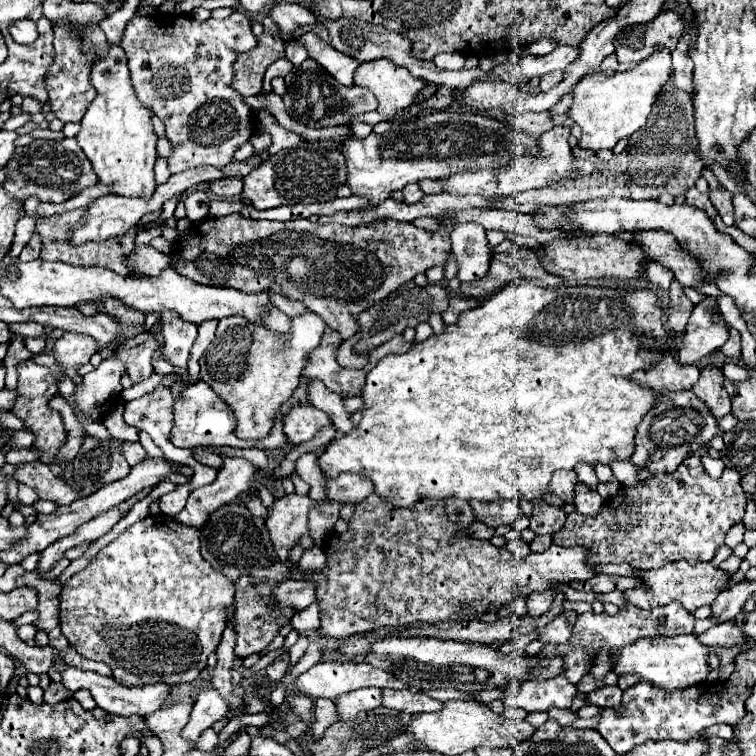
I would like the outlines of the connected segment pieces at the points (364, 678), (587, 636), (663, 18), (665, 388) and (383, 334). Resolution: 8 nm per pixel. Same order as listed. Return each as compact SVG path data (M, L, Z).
M333 662L333 664L315 664L307 672L303 672L297 678L293 692L303 692L303 694L307 694L311 698L319 698L321 696L321 698L329 698L329 700L335 702L345 692L359 690L359 688L369 688L369 686L375 686L375 688L393 688L393 690L405 690L405 688L409 688L409 686L405 686L405 682L397 680L389 672L385 672L381 668L373 668L373 666L365 664L365 662L345 662L345 664Z
M677 602L661 606L661 608L651 608L651 610L641 610L641 608L633 606L633 604L625 604L625 606L619 608L619 612L615 616L609 616L605 612L595 614L591 610L591 612L579 614L577 624L573 628L573 636L571 636L571 640L565 646L547 644L545 650L539 656L545 656L545 658L561 656L561 658L565 658L565 672L563 672L563 676L569 682L575 684L575 682L579 682L587 674L587 670L589 670L589 656L595 656L595 654L599 654L603 650L607 650L607 652L621 650L623 646L633 644L639 638L653 638L653 636L661 636L661 634L665 634L665 636L691 634L693 632L693 624L695 624L693 614L687 612L685 608L681 608L681 604L677 604Z
M671 10L657 14L657 16L647 24L647 36L649 36L649 40L651 40L655 46L659 46L659 48L669 48L669 50L673 50L673 48L677 46L679 38L681 38L681 34L683 34L683 22L681 22L681 18L679 18L675 12L671 12Z
M665 352L661 358L661 364L655 364L653 368L633 372L629 380L641 384L643 388L649 388L657 394L675 392L675 390L691 390L693 384L699 380L699 368L697 366L683 366L671 352Z
M413 280L405 282L401 288L397 288L397 292L391 292L385 300L373 304L371 308L367 308L363 314L357 316L359 322L359 334L361 340L353 346L355 352L369 352L381 344L385 344L385 340L391 340L397 334L403 334L405 328L415 328L421 322L429 320L429 314L433 312L443 312L449 306L447 300L447 292L437 286L437 284L429 284L425 288L417 286Z

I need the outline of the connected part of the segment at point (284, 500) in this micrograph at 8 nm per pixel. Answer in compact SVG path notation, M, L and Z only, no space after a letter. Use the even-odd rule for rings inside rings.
M289 494L277 498L267 510L267 530L271 534L275 552L281 562L289 560L289 548L299 542L303 534L307 534L307 510L311 506L319 506L309 496Z

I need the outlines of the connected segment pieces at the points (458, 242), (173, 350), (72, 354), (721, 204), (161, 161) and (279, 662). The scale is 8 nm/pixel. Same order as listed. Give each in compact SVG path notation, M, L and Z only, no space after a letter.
M457 224L451 232L453 254L457 258L457 278L461 282L473 282L485 276L489 270L491 248L485 236L485 228L479 224Z
M175 312L161 314L163 354L175 368L187 368L189 350L197 336L197 326L181 320Z
M65 332L61 338L57 338L57 344L53 346L53 350L59 366L65 370L65 368L87 364L91 356L97 352L97 342L85 334Z
M711 190L711 202L715 206L715 210L719 212L721 220L727 226L735 226L733 220L733 206L731 206L731 194L727 190Z
M157 158L157 164L155 164L155 178L157 178L157 184L163 184L167 182L171 176L169 168L167 168L167 160L165 158Z
M287 654L279 656L275 662L271 662L271 664L265 668L265 670L267 670L267 678L269 678L271 682L281 682L283 676L285 676L287 666L289 666L289 656L287 656Z

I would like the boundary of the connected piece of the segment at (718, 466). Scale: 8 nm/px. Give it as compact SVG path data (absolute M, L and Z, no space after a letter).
M705 454L705 456L701 458L701 462L703 462L703 466L707 468L707 472L709 472L713 478L721 476L721 472L725 470L725 464L723 464L723 460L719 460L719 458L711 458L709 454Z

